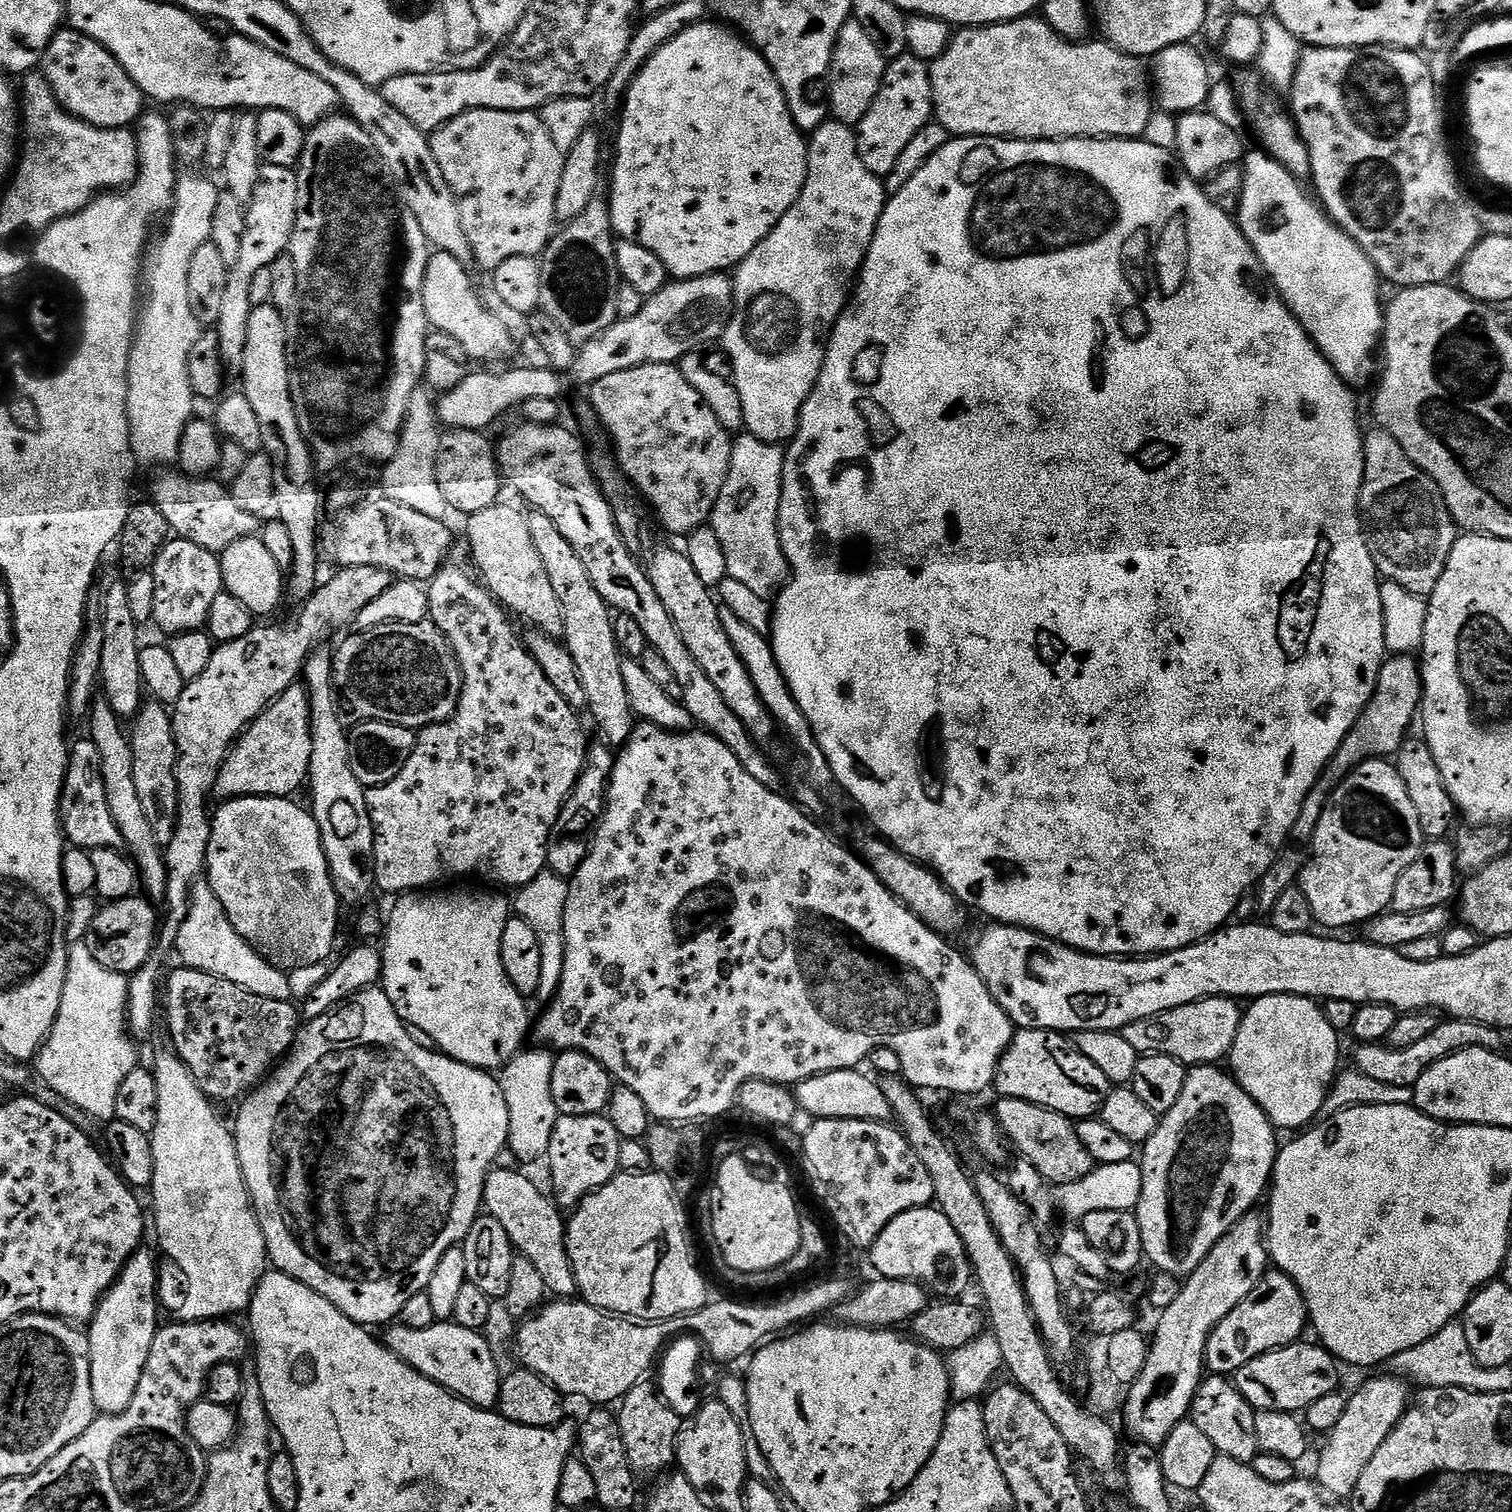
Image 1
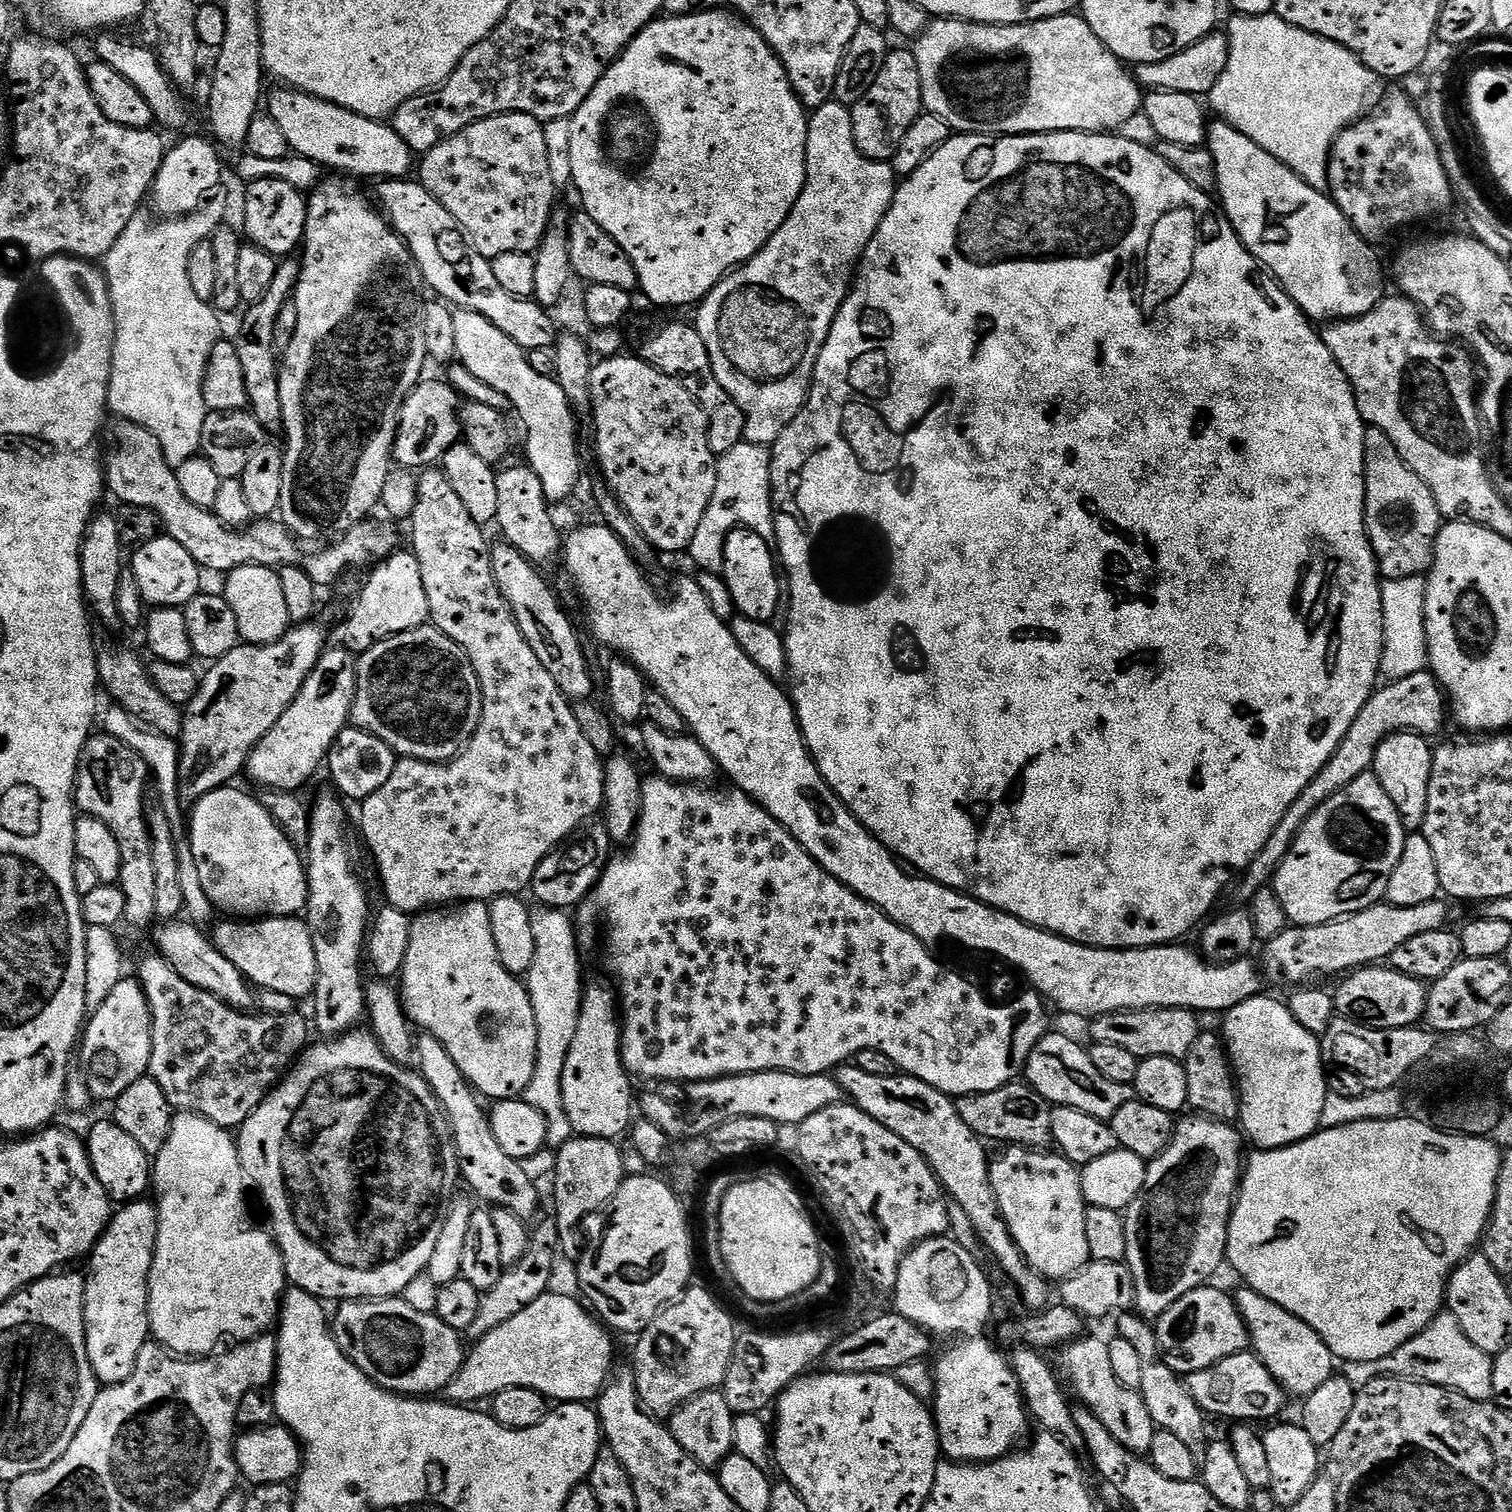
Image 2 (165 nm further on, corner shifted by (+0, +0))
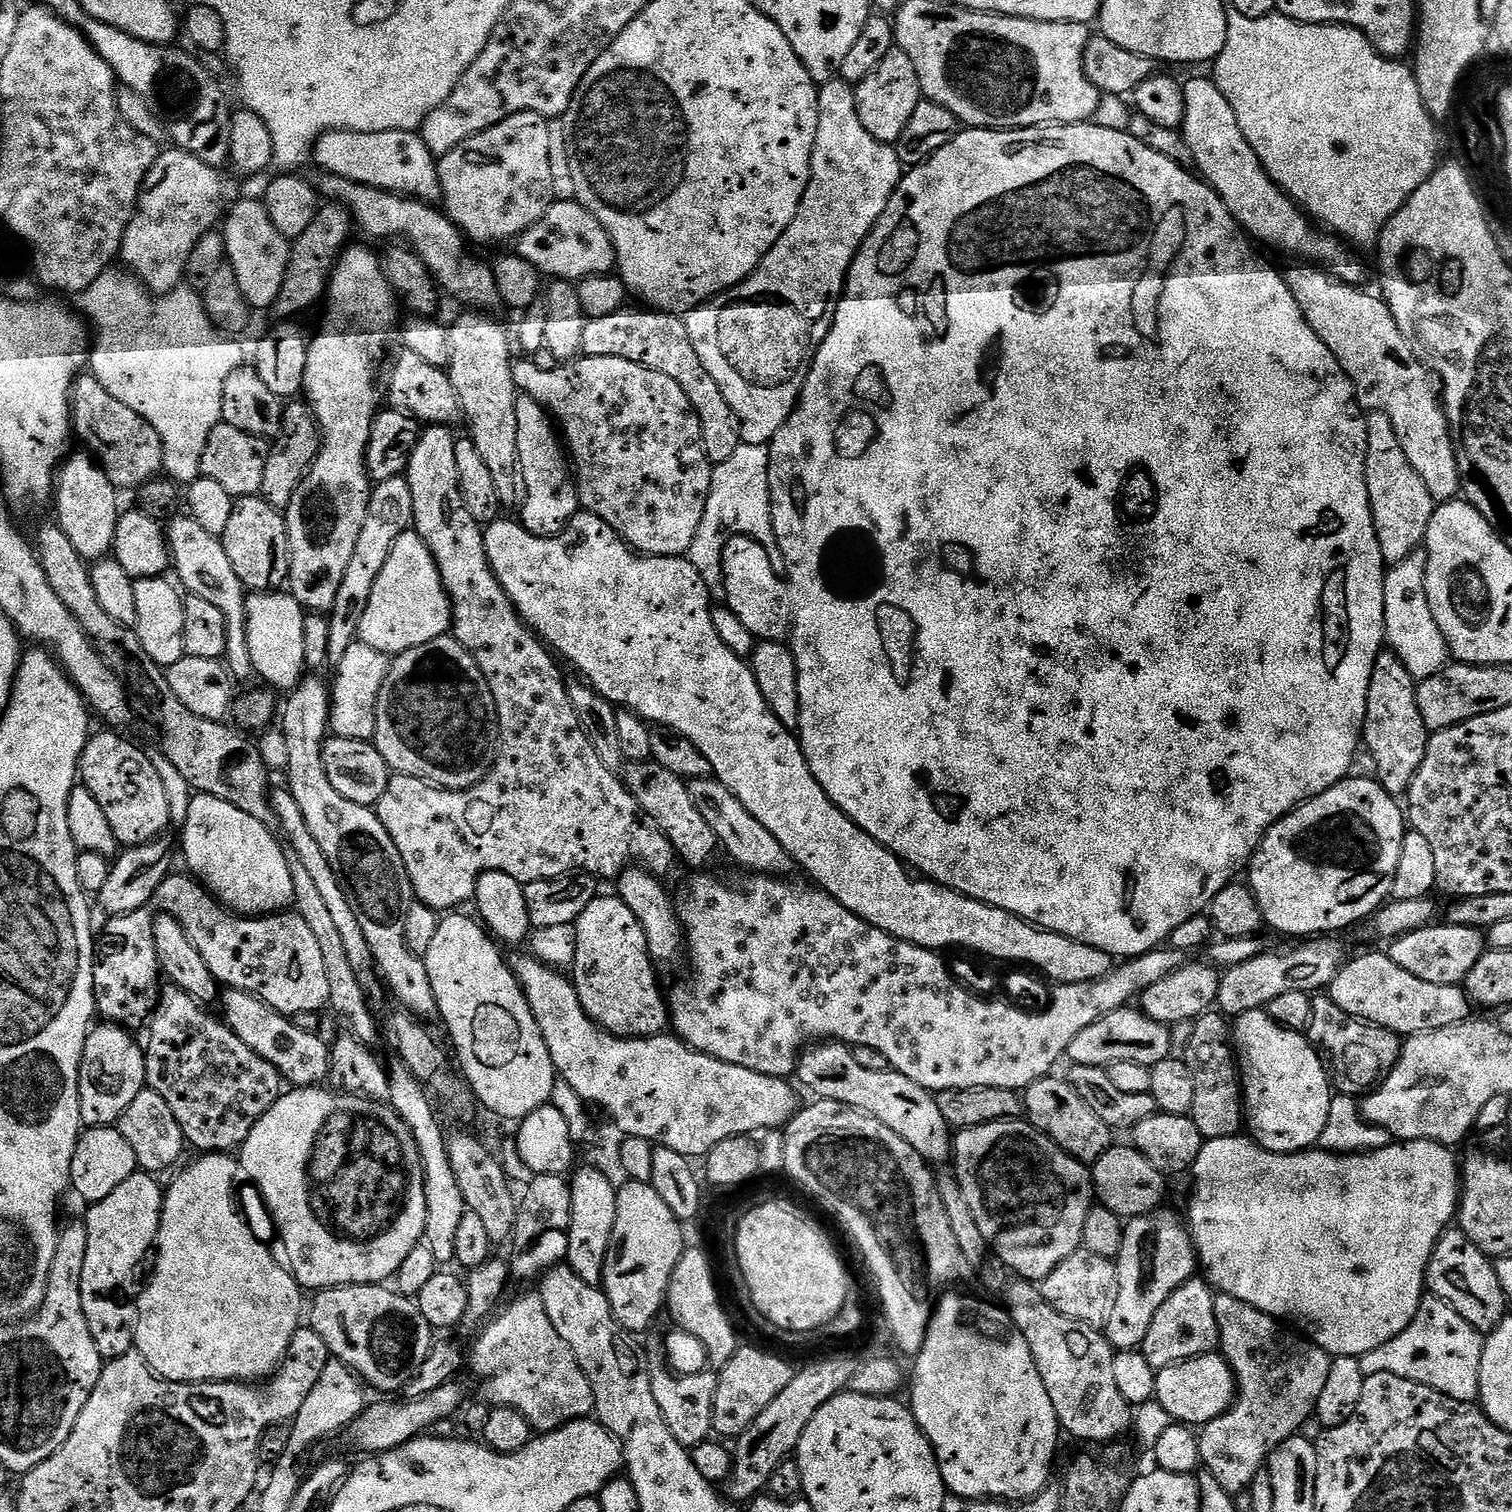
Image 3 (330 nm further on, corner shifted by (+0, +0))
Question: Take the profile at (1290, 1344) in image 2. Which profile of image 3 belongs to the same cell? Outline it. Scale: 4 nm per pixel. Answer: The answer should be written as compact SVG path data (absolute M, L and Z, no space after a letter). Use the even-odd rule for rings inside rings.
M1216 1294L1212 1301L1214 1318L1220 1331L1218 1352L1232 1368L1232 1376L1236 1379L1236 1396L1228 1411L1199 1429L1200 1462L1203 1471L1210 1473L1222 1490L1237 1494L1251 1485L1253 1478L1265 1467L1266 1458L1271 1456L1273 1448L1284 1441L1290 1430L1303 1429L1309 1423L1308 1416L1310 1420L1318 1402L1318 1394L1322 1394L1322 1386L1326 1386L1333 1357L1312 1343L1311 1339L1299 1340L1283 1332L1276 1317L1268 1316L1233 1296Z

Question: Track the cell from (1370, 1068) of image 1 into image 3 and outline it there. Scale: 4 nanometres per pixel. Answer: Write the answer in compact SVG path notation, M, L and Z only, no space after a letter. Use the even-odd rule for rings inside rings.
M1328 994L1312 996L1312 1013L1310 1014L1306 1035L1326 1070L1329 1084L1337 1093L1353 1098L1363 1097L1365 1093L1379 1085L1380 1081L1387 1076L1389 1070L1396 1064L1402 1047L1401 1037L1397 1036L1396 1033L1380 1028L1377 1024L1368 1024L1365 1020L1359 1020L1350 1014L1346 1014L1332 1001L1331 995Z

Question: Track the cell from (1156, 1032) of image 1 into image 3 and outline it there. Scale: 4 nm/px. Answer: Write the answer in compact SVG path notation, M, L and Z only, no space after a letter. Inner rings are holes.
M1139 1007L1119 1008L1086 1026L1074 1042L1070 1042L1066 1056L1072 1064L1085 1064L1095 1068L1107 1066L1114 1062L1138 1062L1151 1068L1152 1065L1169 1059L1172 1052L1173 1029L1162 1022L1154 1022L1141 1012Z

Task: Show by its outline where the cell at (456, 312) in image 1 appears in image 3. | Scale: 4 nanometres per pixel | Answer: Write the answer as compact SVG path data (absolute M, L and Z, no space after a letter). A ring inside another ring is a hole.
M520 394L516 397L516 413L518 414L518 458L522 481L522 503L519 505L521 508L518 520L530 534L556 536L564 530L565 524L580 508L580 498L576 494L575 483L570 479L570 460L547 408L542 407L534 398Z

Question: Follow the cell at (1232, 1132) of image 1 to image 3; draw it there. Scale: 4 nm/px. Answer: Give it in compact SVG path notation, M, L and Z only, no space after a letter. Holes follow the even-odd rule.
M1161 1206L1154 1212L1144 1216L1131 1217L1124 1225L1122 1250L1116 1255L1116 1273L1118 1274L1118 1298L1114 1298L1114 1310L1110 1310L1108 1320L1102 1329L1104 1336L1112 1344L1116 1352L1131 1352L1139 1349L1144 1343L1146 1334L1150 1330L1152 1315L1182 1286L1187 1280L1193 1279L1198 1272L1196 1249L1192 1246L1191 1236L1186 1234L1185 1225L1172 1212L1168 1206Z

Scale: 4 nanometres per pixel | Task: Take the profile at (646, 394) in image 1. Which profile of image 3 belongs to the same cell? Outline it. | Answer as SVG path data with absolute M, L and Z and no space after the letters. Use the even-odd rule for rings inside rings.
M518 356L511 361L511 377L514 378L514 384L519 393L534 398L542 407L547 408L559 424L568 445L569 455L572 457L574 483L576 494L580 498L580 508L602 518L602 522L606 522L606 526L613 528L623 538L624 543L637 553L646 556L687 554L694 542L694 534L698 534L698 526L702 526L702 514L706 510L714 466L708 460L704 449L700 419L694 406L690 406L690 398L686 398L682 386L678 386L678 382L673 382L671 378L666 378L666 374L658 374L646 366L638 366L638 362L626 362L626 358L598 358L597 356L582 356L574 361L563 363L552 371L538 370L530 358Z

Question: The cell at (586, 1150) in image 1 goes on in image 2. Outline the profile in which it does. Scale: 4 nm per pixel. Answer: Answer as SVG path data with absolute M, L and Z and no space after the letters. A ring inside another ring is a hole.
M573 1135L572 1139L555 1153L556 1156L556 1235L561 1253L579 1261L582 1251L582 1228L594 1212L599 1212L625 1180L624 1154L621 1145L615 1140L586 1138Z

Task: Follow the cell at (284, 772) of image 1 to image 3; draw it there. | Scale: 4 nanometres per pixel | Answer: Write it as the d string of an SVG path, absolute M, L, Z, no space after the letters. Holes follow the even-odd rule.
M359 642L350 646L346 654L335 665L336 681L331 681L332 718L330 732L332 736L341 736L347 740L371 741L376 734L376 707L382 682L388 673L389 657L378 650Z

